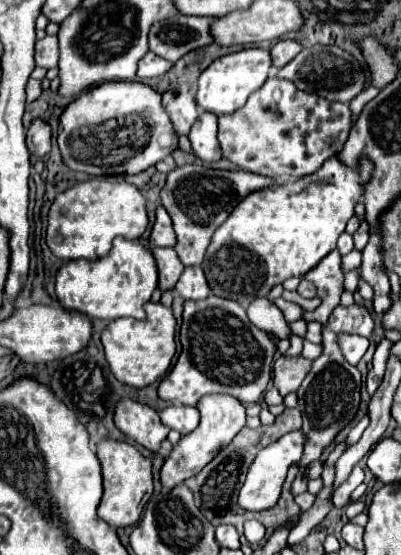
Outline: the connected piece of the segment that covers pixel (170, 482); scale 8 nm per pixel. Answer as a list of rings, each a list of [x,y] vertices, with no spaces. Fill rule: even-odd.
[[[210,394],[204,396],[198,402],[198,410],[200,410],[200,426],[182,436],[180,442],[174,446],[174,450],[170,452],[170,456],[166,458],[162,470],[160,470],[160,480],[164,488],[174,488],[178,484],[182,484],[186,478],[196,476],[210,460],[214,460],[214,456],[226,446],[230,444],[230,440],[244,428],[246,424],[246,412],[244,406],[238,404],[236,398],[226,396],[226,394]]]

